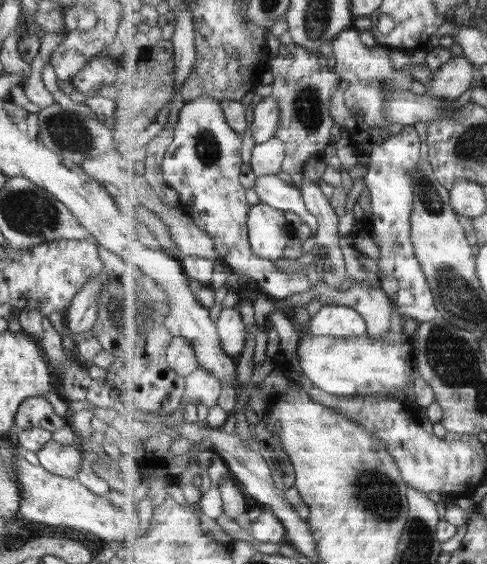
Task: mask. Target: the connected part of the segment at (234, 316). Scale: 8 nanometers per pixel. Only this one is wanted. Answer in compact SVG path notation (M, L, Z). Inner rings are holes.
M238 307L223 309L218 318L218 325L225 348L239 359L249 343L243 312Z

